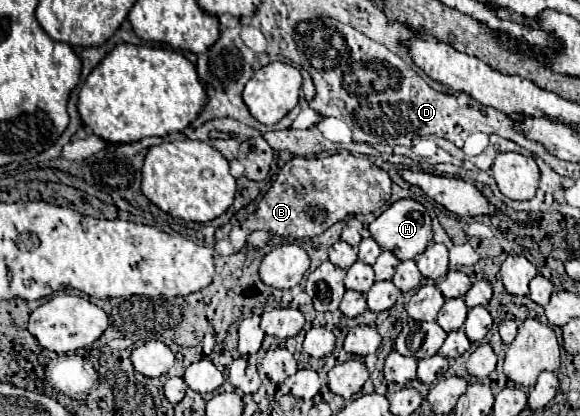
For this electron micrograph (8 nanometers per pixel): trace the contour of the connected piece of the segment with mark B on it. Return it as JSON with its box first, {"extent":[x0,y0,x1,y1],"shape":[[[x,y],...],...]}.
{"extent":[229,153,389,253],"shape":[[[337,153],[315,159],[293,157],[281,167],[277,179],[263,195],[257,211],[231,229],[229,241],[233,251],[241,253],[245,251],[253,231],[267,231],[271,235],[291,239],[309,239],[321,235],[337,221],[343,221],[347,215],[367,215],[379,211],[389,197],[389,175],[365,157],[355,157],[351,153]]]}

